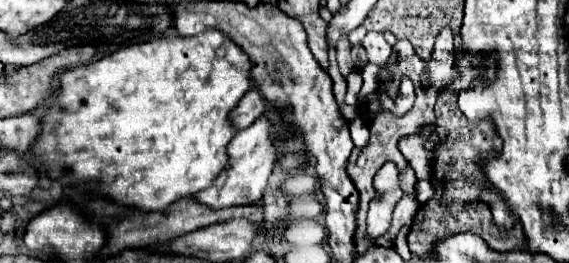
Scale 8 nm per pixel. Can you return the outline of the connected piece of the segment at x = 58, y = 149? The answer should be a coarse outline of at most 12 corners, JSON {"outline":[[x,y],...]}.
{"outline":[[214,28],[62,76],[36,154],[144,212],[226,170],[248,54]]}

